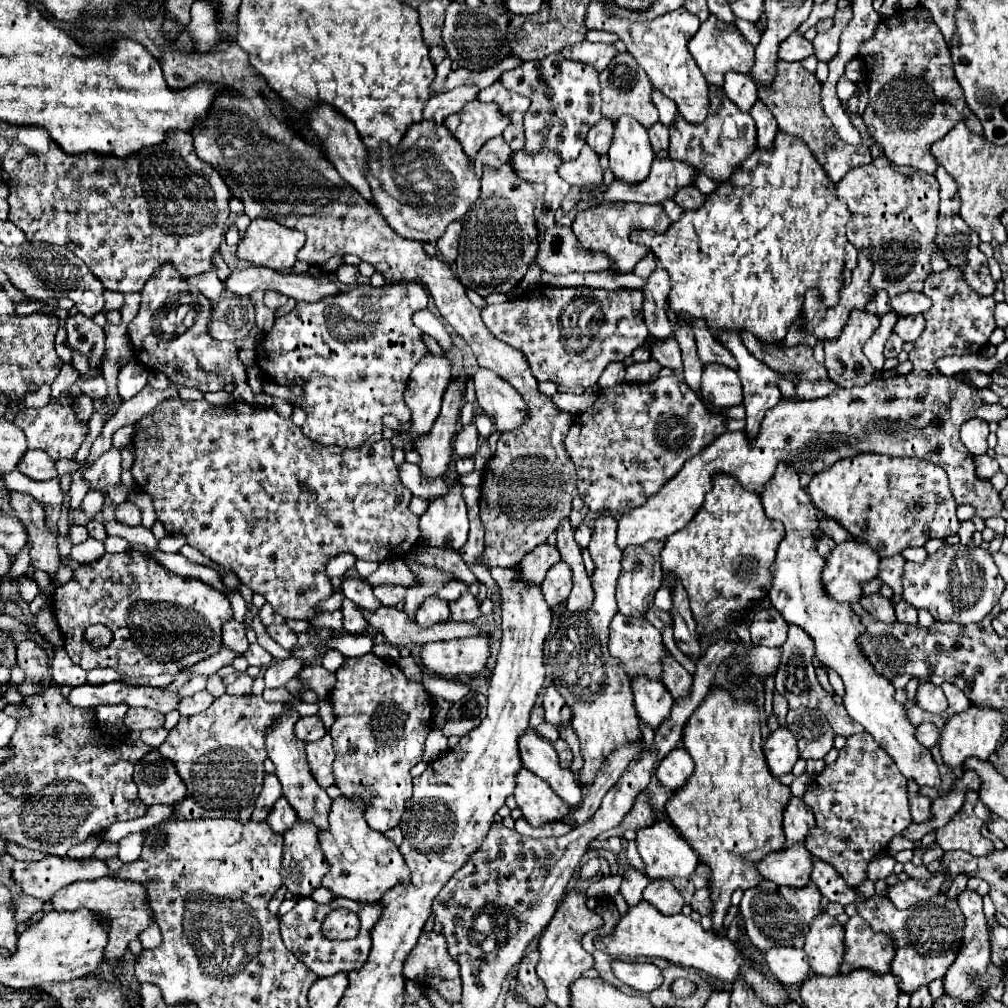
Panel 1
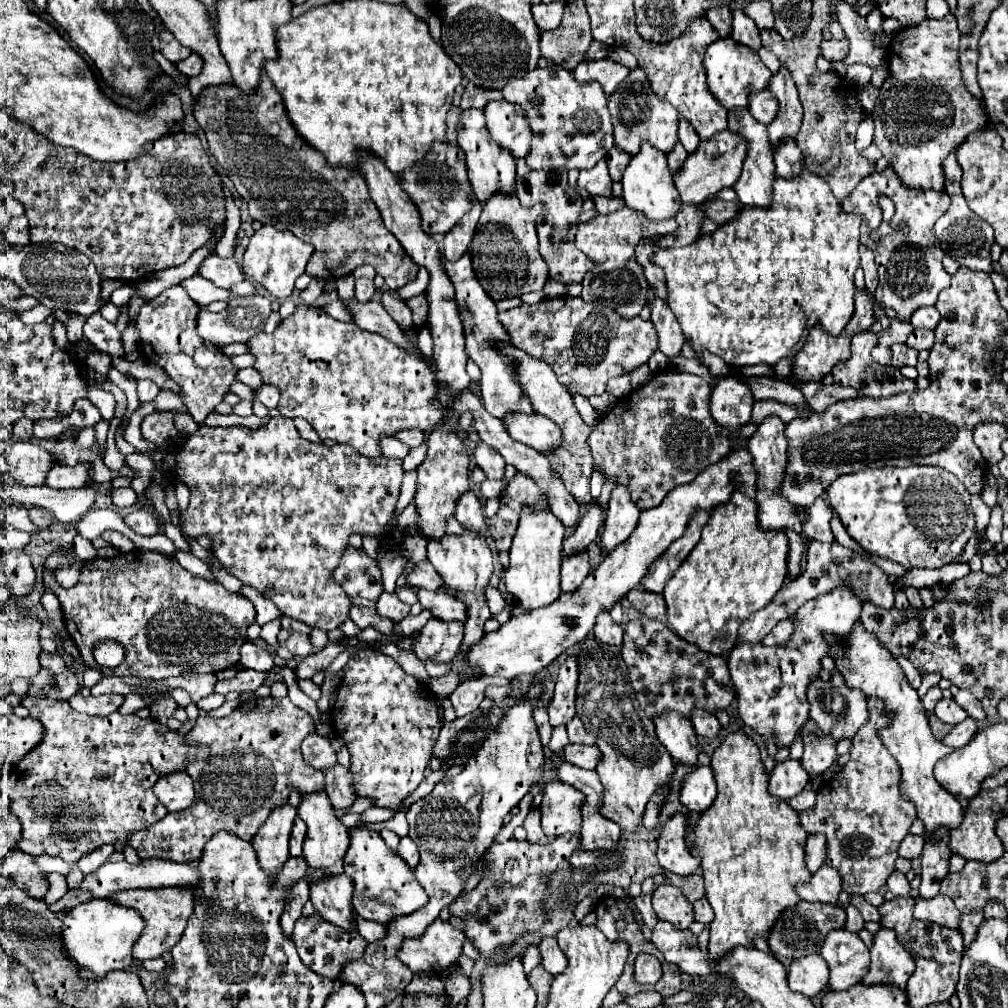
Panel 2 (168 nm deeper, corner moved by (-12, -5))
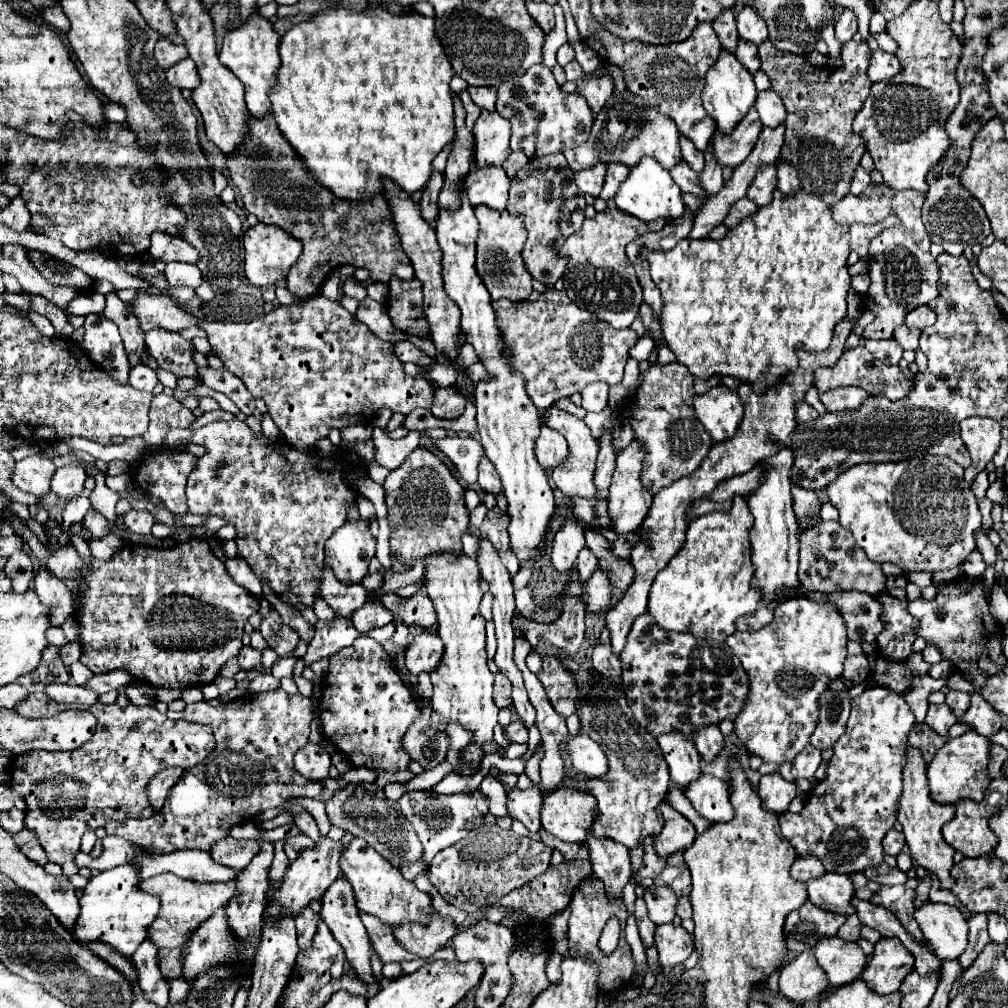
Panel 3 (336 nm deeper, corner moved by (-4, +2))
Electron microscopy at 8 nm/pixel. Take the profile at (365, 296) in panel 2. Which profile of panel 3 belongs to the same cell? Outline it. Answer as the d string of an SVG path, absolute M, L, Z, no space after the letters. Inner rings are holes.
M348 277L348 279L344 281L342 291L344 291L344 295L350 295L350 297L354 297L354 299L358 299L358 301L362 301L362 299L366 297L366 287L364 287L364 283L360 283L360 281L354 279L354 277Z

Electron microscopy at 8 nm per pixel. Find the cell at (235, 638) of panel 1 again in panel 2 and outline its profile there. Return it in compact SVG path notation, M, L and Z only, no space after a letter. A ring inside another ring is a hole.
M250 640L242 646L240 664L244 664L244 666L250 668L250 670L258 670L258 672L268 672L268 670L274 666L272 656L270 656L264 648L254 646Z

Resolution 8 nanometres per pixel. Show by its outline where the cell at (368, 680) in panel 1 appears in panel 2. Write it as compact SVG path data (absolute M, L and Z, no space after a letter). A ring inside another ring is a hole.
M356 650L346 666L342 668L344 676L330 710L330 720L334 732L344 740L352 766L350 772L354 776L354 788L358 796L376 798L376 806L400 810L402 800L418 788L424 778L424 770L432 758L432 744L440 732L440 716L438 716L438 700L426 684L420 684L414 676L406 674L400 664L396 664L390 656L378 650Z

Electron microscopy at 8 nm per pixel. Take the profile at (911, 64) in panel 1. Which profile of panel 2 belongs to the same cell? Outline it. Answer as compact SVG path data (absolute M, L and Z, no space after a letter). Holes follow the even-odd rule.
M948 14L942 20L926 18L918 26L902 28L888 48L890 74L872 110L876 124L874 144L906 188L944 190L942 160L954 152L970 132L986 128L988 118L960 76L958 42L960 32L956 18Z

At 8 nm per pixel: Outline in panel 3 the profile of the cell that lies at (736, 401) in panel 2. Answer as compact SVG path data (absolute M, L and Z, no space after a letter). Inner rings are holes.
M716 385L702 395L696 395L694 397L694 411L696 411L698 421L704 425L704 429L712 435L712 441L716 441L716 443L724 441L724 439L730 439L734 435L736 427L742 421L742 413L744 413L738 393L728 389L726 385Z

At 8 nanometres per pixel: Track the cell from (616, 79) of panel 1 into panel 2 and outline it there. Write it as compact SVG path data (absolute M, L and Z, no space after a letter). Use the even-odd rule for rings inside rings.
M634 68L616 88L612 96L608 96L608 110L614 124L614 144L616 148L636 156L640 152L642 142L650 142L662 154L672 152L678 142L678 112L670 104L664 104L654 92L650 92L648 78L644 76L642 68Z

